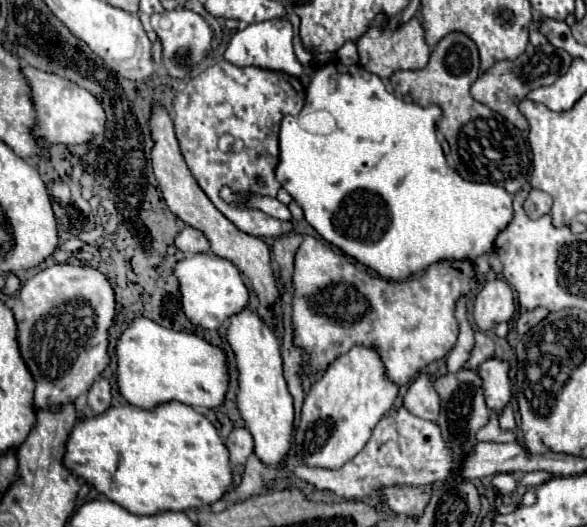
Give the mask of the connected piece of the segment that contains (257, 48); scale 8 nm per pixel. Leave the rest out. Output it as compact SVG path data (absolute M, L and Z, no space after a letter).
M284 18L256 22L256 24L246 26L244 30L238 30L232 36L232 40L230 40L230 44L224 52L224 58L228 62L232 62L234 66L240 66L240 68L258 66L258 68L266 68L266 70L280 70L280 72L286 72L290 76L302 76L304 68L296 60L294 46L292 46L292 36L294 36L292 24Z

